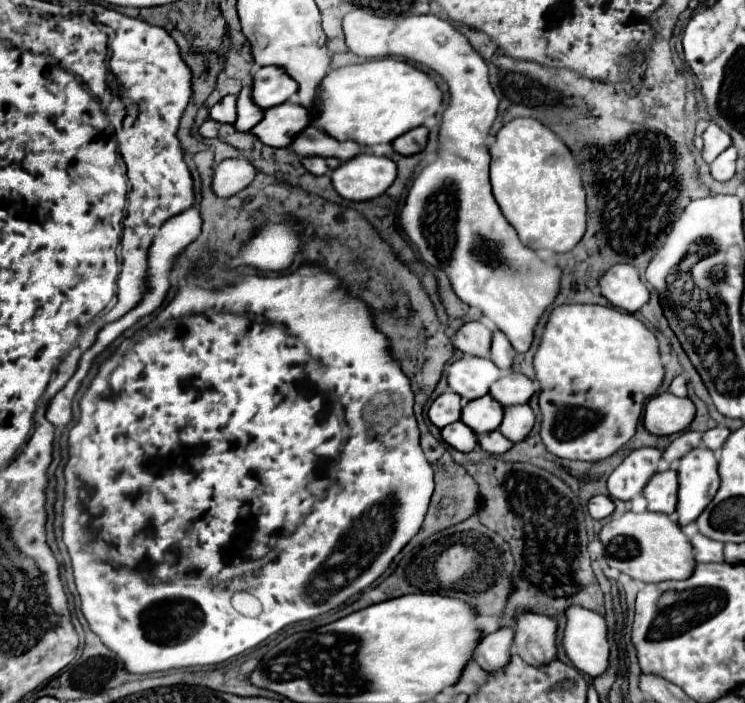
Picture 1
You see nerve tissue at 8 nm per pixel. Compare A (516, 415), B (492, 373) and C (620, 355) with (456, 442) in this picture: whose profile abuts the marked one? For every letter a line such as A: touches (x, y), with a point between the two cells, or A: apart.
A: apart
B: apart
C: apart

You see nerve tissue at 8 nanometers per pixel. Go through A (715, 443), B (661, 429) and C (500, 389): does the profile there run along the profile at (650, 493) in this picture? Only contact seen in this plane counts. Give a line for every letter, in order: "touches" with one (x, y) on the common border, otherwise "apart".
A: apart
B: apart
C: apart

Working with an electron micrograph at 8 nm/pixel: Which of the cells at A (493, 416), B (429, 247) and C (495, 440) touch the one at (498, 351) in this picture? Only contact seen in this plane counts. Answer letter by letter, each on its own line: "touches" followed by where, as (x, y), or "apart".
A: apart
B: touches (511, 344)
C: apart

